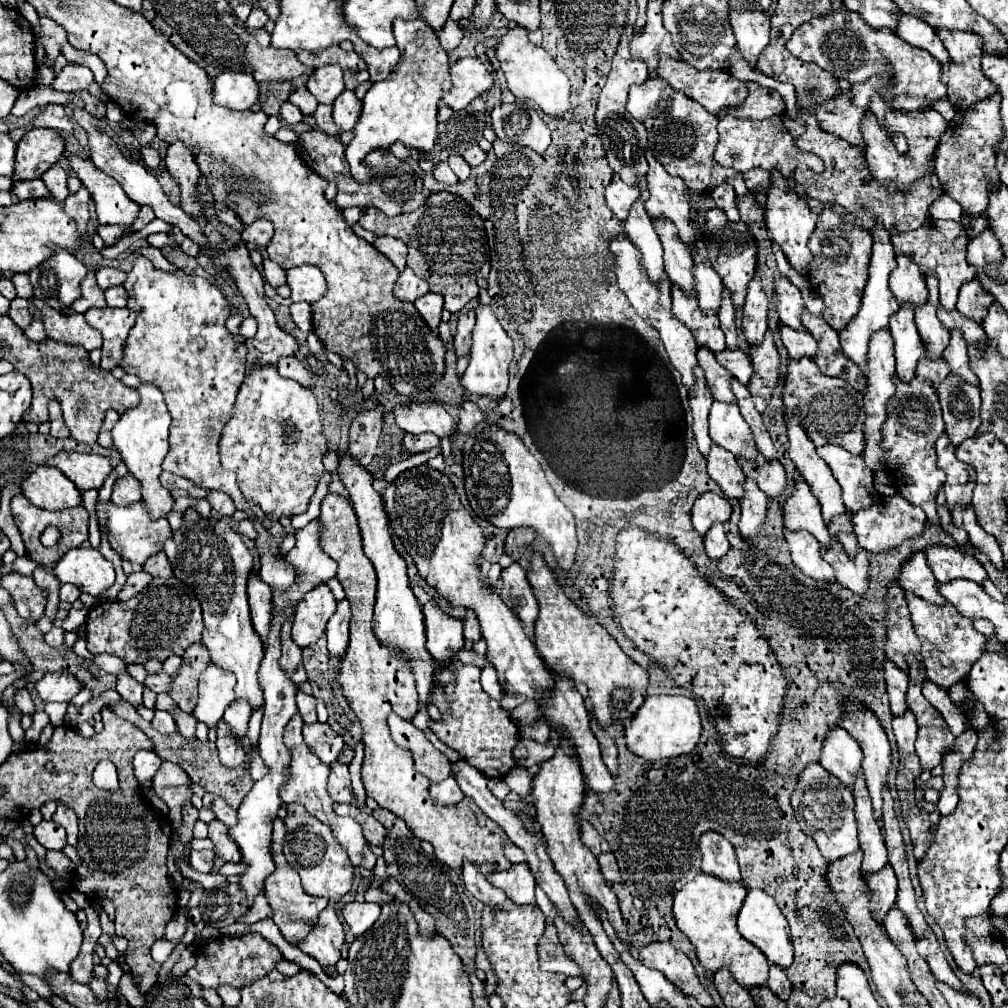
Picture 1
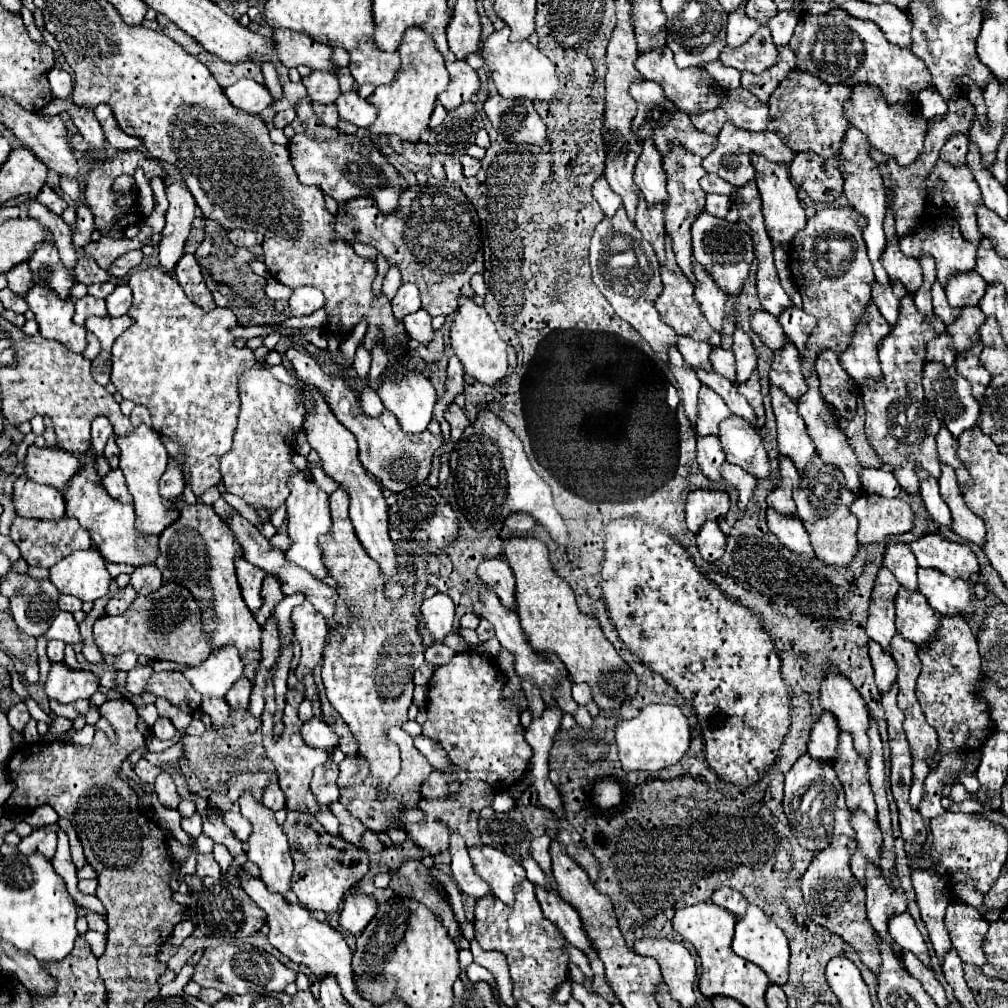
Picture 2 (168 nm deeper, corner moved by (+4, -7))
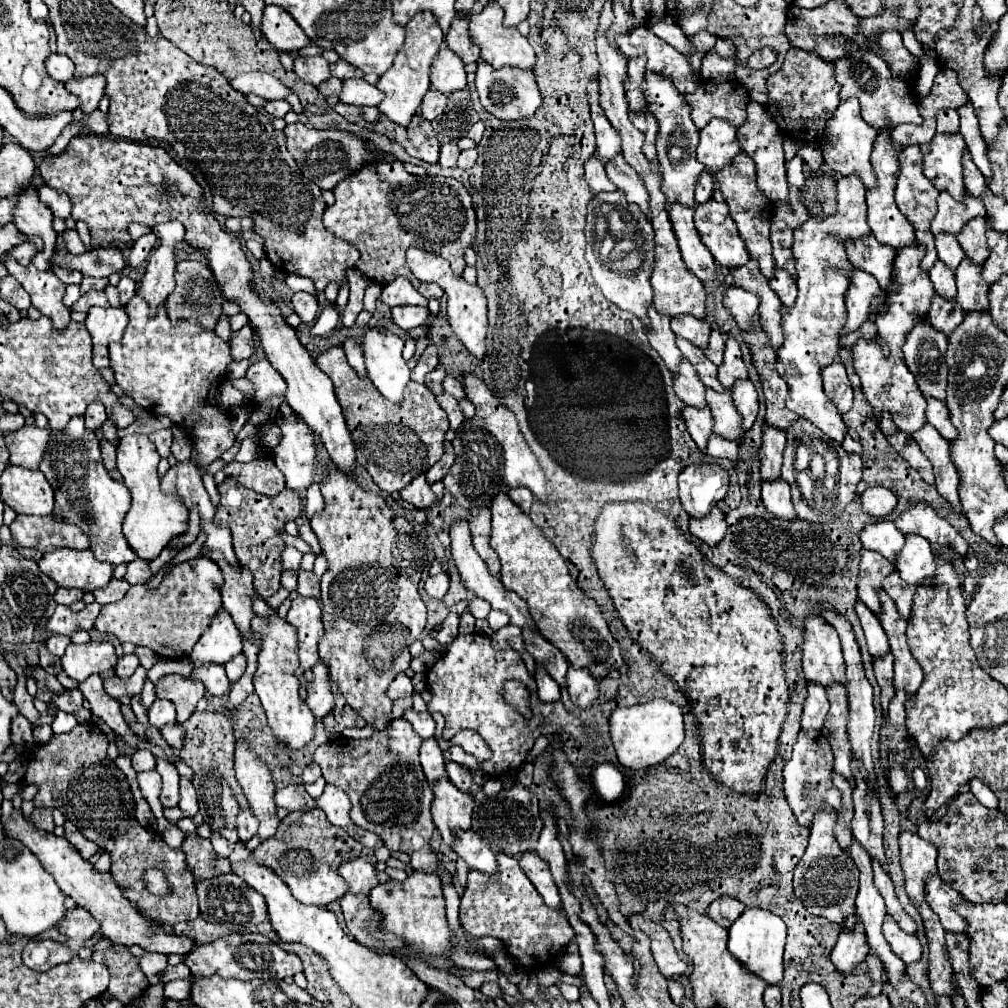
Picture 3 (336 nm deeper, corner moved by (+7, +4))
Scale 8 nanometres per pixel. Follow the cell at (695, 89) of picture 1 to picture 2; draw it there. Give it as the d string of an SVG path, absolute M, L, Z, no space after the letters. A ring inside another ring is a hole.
M668 46L640 54L638 60L636 60L636 68L642 74L642 78L658 82L662 86L666 98L670 102L674 102L686 114L692 114L692 112L698 114L698 112L706 112L706 110L712 110L712 108L720 106L720 86L708 76L708 72L704 68L684 68L684 70L680 70L676 66L672 50Z

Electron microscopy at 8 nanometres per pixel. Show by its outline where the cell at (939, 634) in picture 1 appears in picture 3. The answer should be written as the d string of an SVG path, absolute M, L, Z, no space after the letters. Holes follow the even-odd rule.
M893 571L893 573L885 579L883 589L885 589L885 593L895 601L901 617L903 617L903 619L909 619L909 617L911 617L911 607L913 607L913 595L915 595L917 585L909 585L909 583L901 581L901 577L897 575L897 571Z

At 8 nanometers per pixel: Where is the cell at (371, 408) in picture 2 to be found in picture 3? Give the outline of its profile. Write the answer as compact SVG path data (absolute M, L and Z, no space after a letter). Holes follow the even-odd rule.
M349 337L349 339L343 343L343 349L345 349L345 355L347 355L349 365L355 369L355 373L357 373L361 379L365 379L365 377L367 377L367 369L365 369L361 345L359 345L355 339Z

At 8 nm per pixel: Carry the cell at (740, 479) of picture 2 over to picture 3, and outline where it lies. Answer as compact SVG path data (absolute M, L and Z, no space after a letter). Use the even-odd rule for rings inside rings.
M717 435L709 439L707 453L711 457L729 457L733 463L739 463L739 445L733 441L725 441L723 437L717 437Z

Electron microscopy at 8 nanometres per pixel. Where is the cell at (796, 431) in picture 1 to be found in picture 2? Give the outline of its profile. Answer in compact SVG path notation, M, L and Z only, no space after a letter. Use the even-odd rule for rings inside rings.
M770 386L770 398L776 416L778 450L792 458L798 472L804 472L806 462L814 454L814 444L808 436L804 420L798 416L798 406L776 386Z

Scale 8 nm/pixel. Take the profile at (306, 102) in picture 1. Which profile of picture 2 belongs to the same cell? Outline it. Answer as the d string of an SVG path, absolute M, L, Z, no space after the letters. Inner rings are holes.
M286 82L284 84L284 100L276 100L272 104L274 112L280 112L280 110L286 110L286 108L294 108L296 102L300 102L302 98L306 98L306 88L300 84L300 82Z

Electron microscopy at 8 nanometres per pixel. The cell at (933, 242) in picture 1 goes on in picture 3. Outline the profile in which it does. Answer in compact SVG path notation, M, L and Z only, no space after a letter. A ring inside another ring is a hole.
M941 193L937 199L937 205L939 205L939 211L931 223L931 231L935 237L943 233L959 235L973 217L985 215L985 207L975 197L965 197L965 201L953 201L949 193Z

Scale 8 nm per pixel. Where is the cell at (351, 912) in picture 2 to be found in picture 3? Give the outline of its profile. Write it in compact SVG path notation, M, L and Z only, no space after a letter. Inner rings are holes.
M357 859L357 861L349 861L345 865L341 865L339 875L349 883L349 893L353 895L365 895L369 897L371 889L377 887L377 877L375 877L375 867L365 861L365 859Z

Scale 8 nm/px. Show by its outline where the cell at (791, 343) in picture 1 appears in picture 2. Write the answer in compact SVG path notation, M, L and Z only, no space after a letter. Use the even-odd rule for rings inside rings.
M756 310L750 316L750 326L752 330L760 336L760 340L770 348L770 350L780 350L784 346L784 342L788 340L786 332L780 328L780 322L776 316L764 312L764 310Z

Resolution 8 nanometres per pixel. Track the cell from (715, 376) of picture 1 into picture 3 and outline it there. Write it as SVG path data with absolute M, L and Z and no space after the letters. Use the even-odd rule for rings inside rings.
M677 315L677 317L671 319L671 329L677 337L687 339L701 349L707 347L709 333L711 333L711 327L709 327L707 321L697 321L691 315Z

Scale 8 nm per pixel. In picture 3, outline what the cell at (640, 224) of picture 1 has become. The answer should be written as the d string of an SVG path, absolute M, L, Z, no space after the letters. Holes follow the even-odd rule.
M597 81L589 83L587 95L589 95L591 119L593 119L595 135L597 135L597 159L605 165L621 153L621 137L619 137L617 129L613 129L605 111L599 105L599 85L597 85Z

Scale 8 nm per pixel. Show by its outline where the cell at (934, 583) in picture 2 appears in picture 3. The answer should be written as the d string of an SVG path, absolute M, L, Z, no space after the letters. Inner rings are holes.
M917 535L905 537L905 547L897 557L897 571L903 581L911 585L921 585L925 581L931 581L937 571L935 555L929 547L929 541Z

